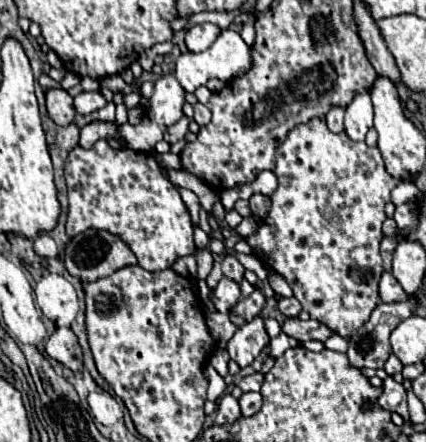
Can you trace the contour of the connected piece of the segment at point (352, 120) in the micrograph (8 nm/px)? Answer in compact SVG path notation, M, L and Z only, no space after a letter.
M358 93L352 103L346 107L346 117L344 117L344 131L352 141L364 141L368 129L372 127L372 101L370 93Z

